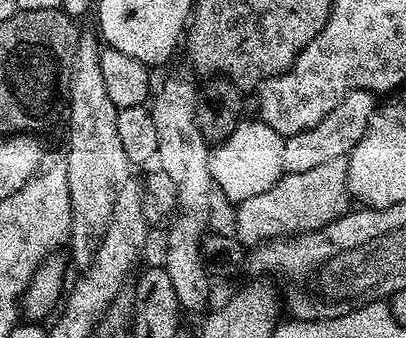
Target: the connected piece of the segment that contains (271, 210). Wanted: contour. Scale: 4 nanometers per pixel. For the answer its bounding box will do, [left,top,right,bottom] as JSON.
[232,157,352,247]

